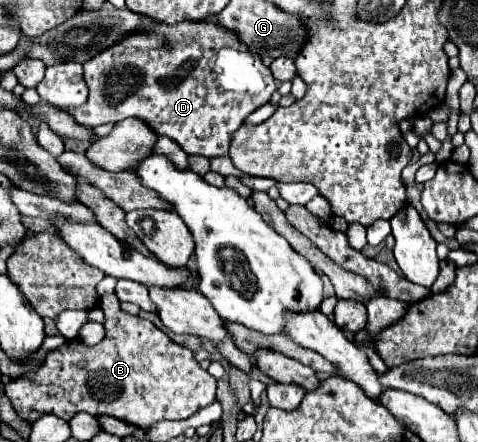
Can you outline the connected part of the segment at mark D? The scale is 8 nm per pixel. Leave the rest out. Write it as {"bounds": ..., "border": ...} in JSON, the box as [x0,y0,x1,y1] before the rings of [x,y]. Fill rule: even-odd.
{"bounds":[68,16,276,156],"border":[[[148,16],[142,22],[148,24],[144,30],[140,28],[124,36],[82,64],[90,96],[86,104],[68,112],[90,128],[132,116],[142,118],[156,134],[176,140],[186,154],[228,156],[232,134],[250,112],[270,102],[270,96],[276,92],[270,68],[264,66],[260,54],[250,52],[238,40],[234,30],[226,30],[218,22],[184,20],[166,26]],[[226,46],[236,48],[238,54],[252,54],[252,68],[246,66],[246,82],[236,78],[232,84],[238,90],[224,90],[216,84],[216,58]]]}

